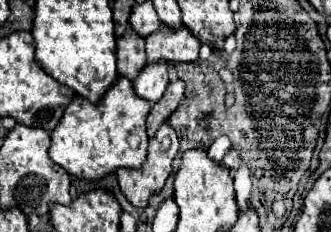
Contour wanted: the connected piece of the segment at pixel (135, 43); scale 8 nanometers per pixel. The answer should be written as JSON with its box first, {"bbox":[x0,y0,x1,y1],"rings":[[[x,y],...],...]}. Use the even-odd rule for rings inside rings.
{"bbox":[116,29,146,79],"rings":[[[128,29],[116,41],[116,59],[118,59],[118,73],[128,79],[134,79],[146,65],[144,39],[136,31]]]}

